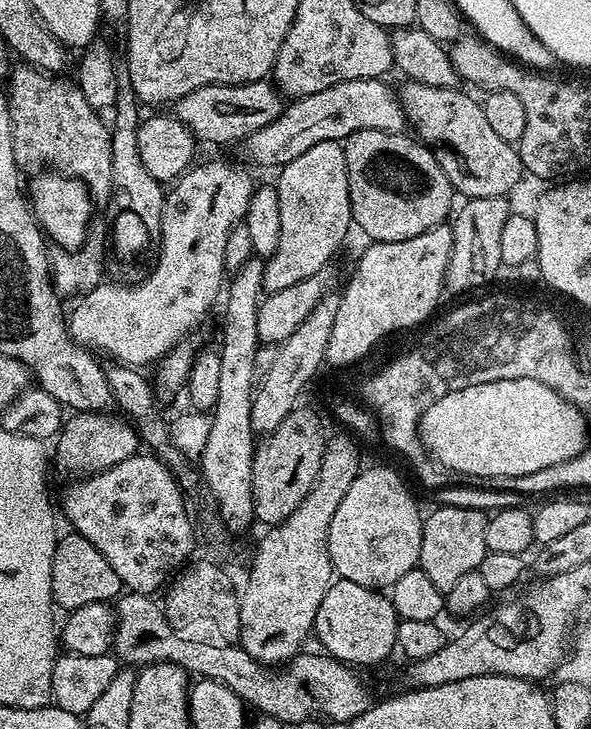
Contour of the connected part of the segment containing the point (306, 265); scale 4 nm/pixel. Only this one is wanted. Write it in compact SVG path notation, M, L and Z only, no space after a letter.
M341 141L318 142L318 146L310 146L294 162L283 165L279 169L280 177L274 180L278 194L278 206L282 210L282 230L278 234L278 246L272 256L263 261L263 287L268 292L286 290L286 286L294 286L314 274L325 271L332 260L332 255L340 248L340 243L348 236L348 228L353 227L352 207L350 206L350 186L346 174L346 154Z

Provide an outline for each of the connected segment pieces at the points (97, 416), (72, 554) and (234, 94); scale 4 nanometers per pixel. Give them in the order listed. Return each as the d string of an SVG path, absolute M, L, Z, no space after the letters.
M107 411L77 412L65 419L55 441L56 456L62 463L68 464L70 469L76 471L76 474L102 472L141 451L142 441L137 429L131 423L123 424L118 417L108 415Z
M74 530L61 535L56 542L54 550L54 562L50 570L50 582L52 583L52 599L57 609L71 610L81 608L87 604L103 604L112 602L121 595L122 585L118 574L110 567L110 562L102 558L98 546L94 542L86 542L82 534Z
M263 79L249 84L211 84L190 90L190 94L175 101L174 115L187 126L197 141L232 144L235 140L245 141L250 134L262 130L262 126L274 122L285 106L275 83Z

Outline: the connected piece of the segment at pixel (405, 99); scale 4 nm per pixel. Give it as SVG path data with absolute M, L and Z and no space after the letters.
M409 79L398 88L398 95L407 123L416 127L415 135L429 146L441 144L445 148L440 165L453 189L459 195L461 192L461 197L473 200L487 196L507 197L508 191L522 177L520 153L490 130L483 103L460 91L459 87L426 86Z

